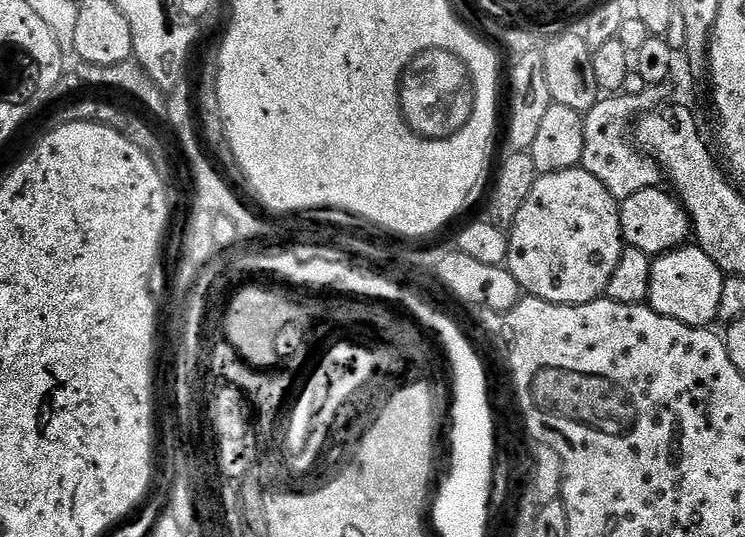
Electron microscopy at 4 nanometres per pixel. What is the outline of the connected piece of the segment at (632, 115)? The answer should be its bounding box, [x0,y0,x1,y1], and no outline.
[581,86,666,202]

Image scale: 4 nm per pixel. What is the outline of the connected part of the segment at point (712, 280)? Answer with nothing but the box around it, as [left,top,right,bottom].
[647,246,725,328]

